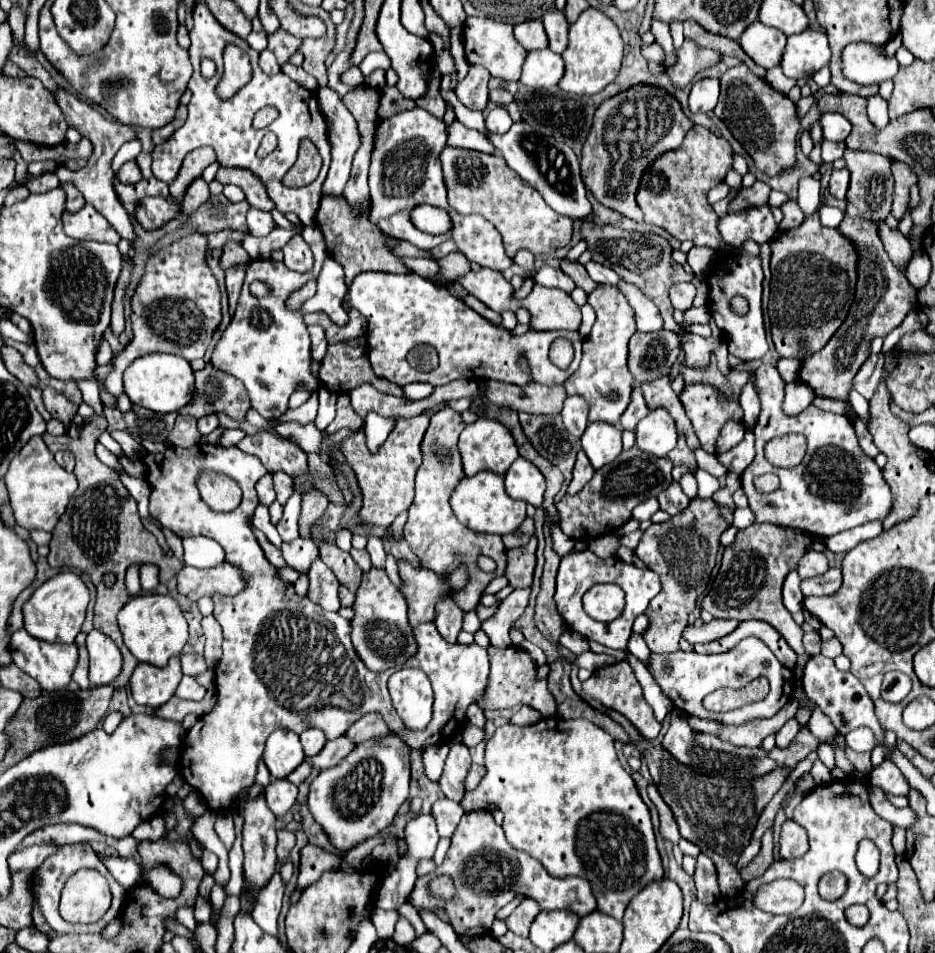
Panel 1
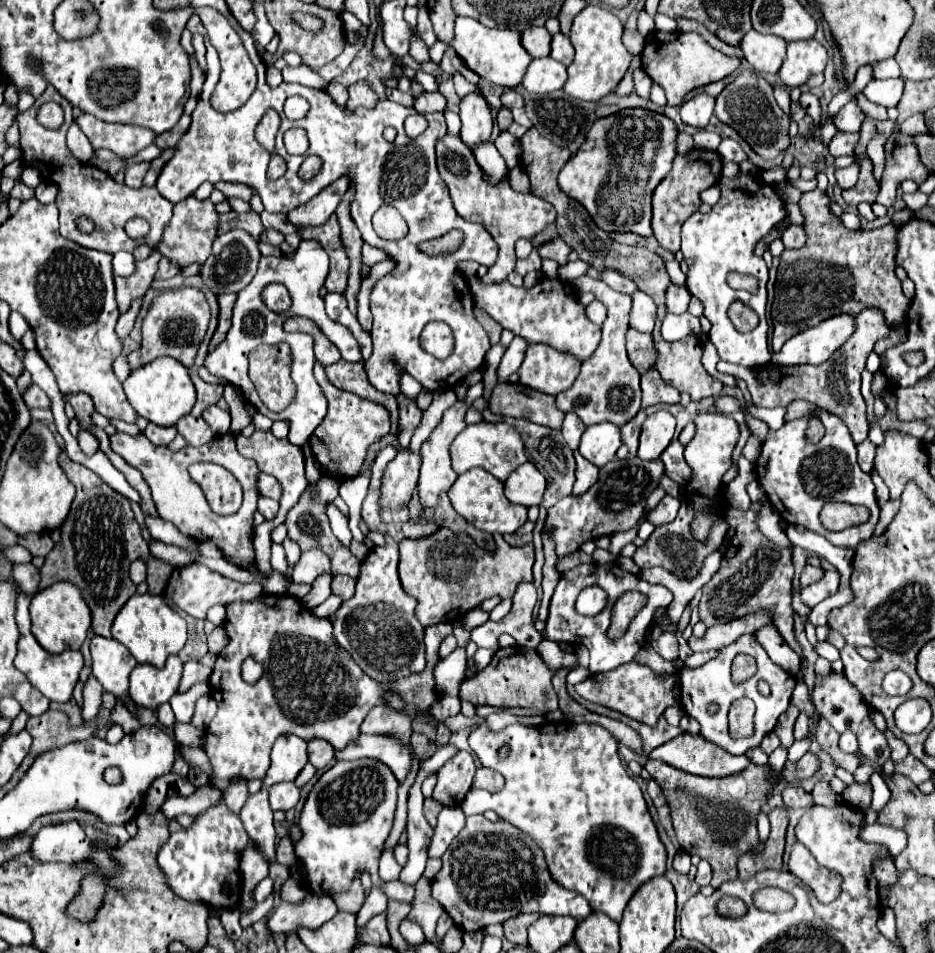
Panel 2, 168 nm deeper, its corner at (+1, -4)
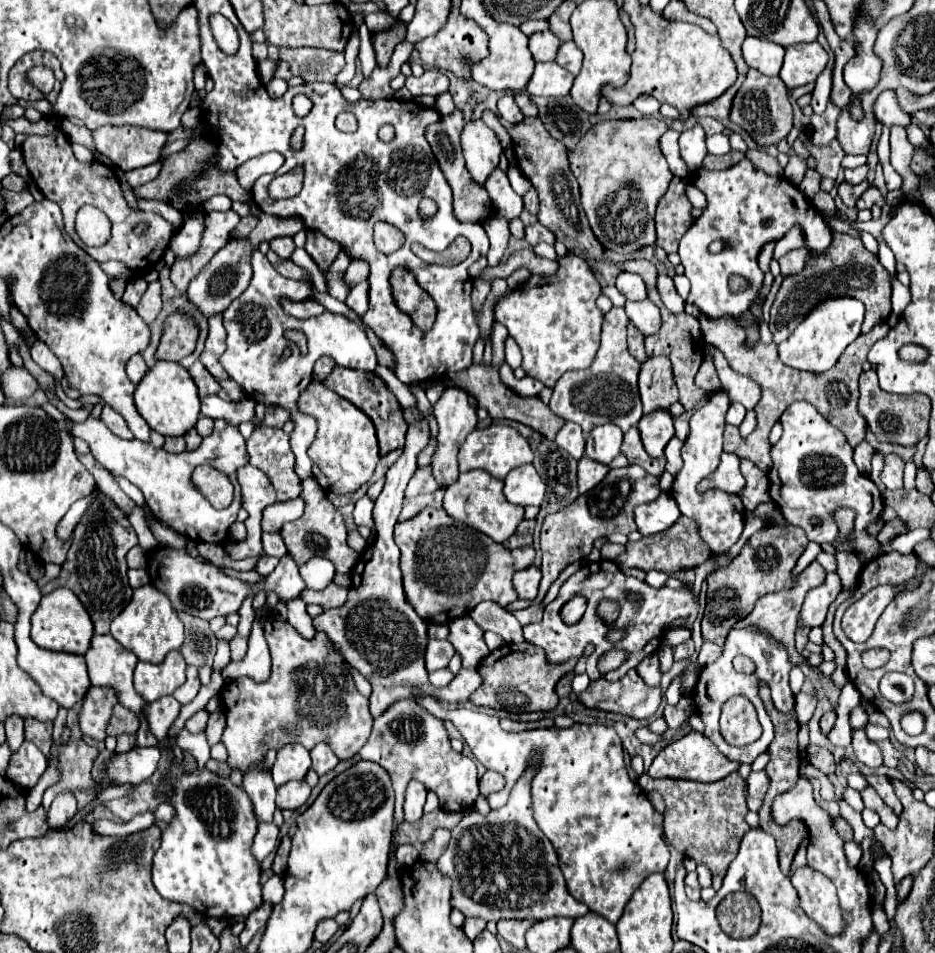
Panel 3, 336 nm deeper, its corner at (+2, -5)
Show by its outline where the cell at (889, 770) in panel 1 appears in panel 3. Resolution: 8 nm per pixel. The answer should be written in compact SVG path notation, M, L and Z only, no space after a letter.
M870 722L864 727L866 729L868 738L872 741L878 742L889 739L890 732L883 727L875 726Z

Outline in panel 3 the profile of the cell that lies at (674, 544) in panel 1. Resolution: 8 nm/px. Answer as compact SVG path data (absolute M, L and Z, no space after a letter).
M681 516L671 528L655 534L655 536L647 536L641 538L639 542L627 542L625 544L625 552L619 554L617 564L621 570L625 568L639 568L639 570L659 570L659 572L677 572L677 570L687 570L687 568L695 568L699 564L703 564L707 558L711 556L709 546L699 538L699 532L695 530L695 520Z

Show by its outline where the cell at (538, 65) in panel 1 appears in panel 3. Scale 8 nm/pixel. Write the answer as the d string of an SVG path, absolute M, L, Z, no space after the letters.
M537 62L535 74L527 84L531 96L567 96L573 86L573 74L557 62Z

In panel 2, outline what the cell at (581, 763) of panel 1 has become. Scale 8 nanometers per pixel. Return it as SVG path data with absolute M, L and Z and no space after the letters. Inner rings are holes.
M568 721L544 723L538 727L516 723L504 727L498 733L492 733L484 723L480 723L470 733L468 743L480 763L502 773L506 783L498 793L470 789L460 805L464 815L468 817L492 809L500 815L500 819L528 833L536 841L536 845L540 845L552 879L562 887L584 895L594 911L606 913L618 923L628 899L636 893L636 889L648 879L664 875L666 849L658 839L658 831L652 823L638 783L626 773L620 763L616 739L604 727L596 723ZM500 745L510 745L510 755L506 759L498 759Z

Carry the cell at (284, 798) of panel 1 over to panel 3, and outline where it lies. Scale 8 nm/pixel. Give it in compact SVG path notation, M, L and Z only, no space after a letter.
M291 780L277 788L277 806L281 810L297 810L311 796L311 786L305 780Z

